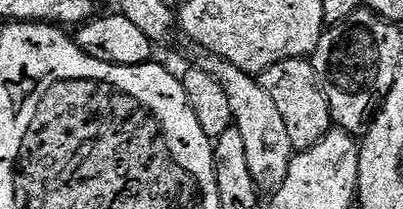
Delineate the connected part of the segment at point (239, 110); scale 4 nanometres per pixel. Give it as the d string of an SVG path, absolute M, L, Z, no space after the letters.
M205 54L202 66L206 73L210 73L222 85L226 98L230 101L232 122L242 133L242 142L246 144L246 165L250 165L250 173L254 177L257 188L275 189L282 185L286 173L290 169L290 161L294 148L290 141L290 133L286 133L286 125L278 108L266 89L262 89L257 76L238 69L238 65L230 65L230 61L220 59L216 55Z

